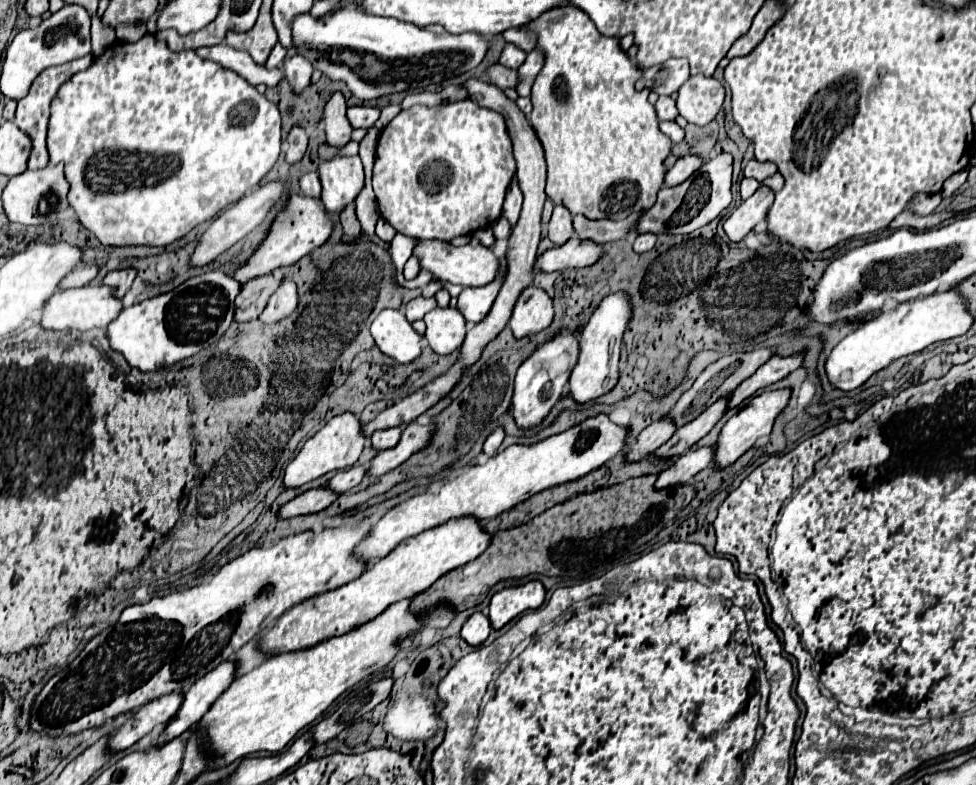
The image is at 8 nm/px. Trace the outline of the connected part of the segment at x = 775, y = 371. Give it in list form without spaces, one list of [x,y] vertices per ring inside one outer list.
[[[806,350],[790,354],[790,356],[772,356],[764,366],[760,366],[750,378],[746,378],[734,392],[732,392],[732,400],[730,400],[730,408],[736,408],[738,404],[742,404],[746,398],[754,396],[758,390],[778,382],[780,378],[788,376],[792,370],[800,368],[802,360],[806,356]]]

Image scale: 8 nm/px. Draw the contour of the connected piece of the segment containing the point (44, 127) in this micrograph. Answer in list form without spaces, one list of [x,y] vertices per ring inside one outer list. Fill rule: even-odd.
[[[90,52],[90,54],[84,56],[84,58],[66,62],[66,64],[62,64],[62,66],[46,68],[46,70],[34,80],[34,84],[32,84],[28,96],[24,96],[22,100],[18,100],[18,110],[16,110],[14,122],[16,122],[16,126],[18,126],[22,132],[26,132],[26,134],[30,136],[30,140],[32,140],[32,154],[30,154],[30,160],[28,160],[28,168],[30,168],[30,170],[34,170],[34,168],[44,168],[44,166],[48,164],[48,160],[50,160],[50,158],[48,158],[48,148],[46,148],[46,134],[48,134],[50,106],[52,106],[52,100],[54,100],[56,94],[58,94],[58,88],[60,88],[66,80],[70,80],[70,76],[76,74],[78,70],[90,68],[90,66],[94,64],[94,60],[96,60],[94,54]]]

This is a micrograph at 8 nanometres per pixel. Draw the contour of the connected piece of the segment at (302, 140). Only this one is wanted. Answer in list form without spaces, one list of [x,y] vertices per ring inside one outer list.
[[[292,126],[292,130],[288,132],[288,138],[286,138],[286,162],[288,164],[298,162],[304,156],[306,146],[308,146],[306,130],[302,126]]]

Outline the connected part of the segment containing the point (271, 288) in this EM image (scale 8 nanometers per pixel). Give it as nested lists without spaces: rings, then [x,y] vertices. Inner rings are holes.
[[[266,274],[266,276],[258,276],[254,280],[248,280],[242,288],[242,292],[238,294],[238,300],[236,300],[236,314],[234,314],[234,320],[236,322],[250,322],[250,320],[256,320],[262,310],[266,308],[268,304],[268,298],[278,290],[278,284],[282,280],[274,278],[272,274]]]

